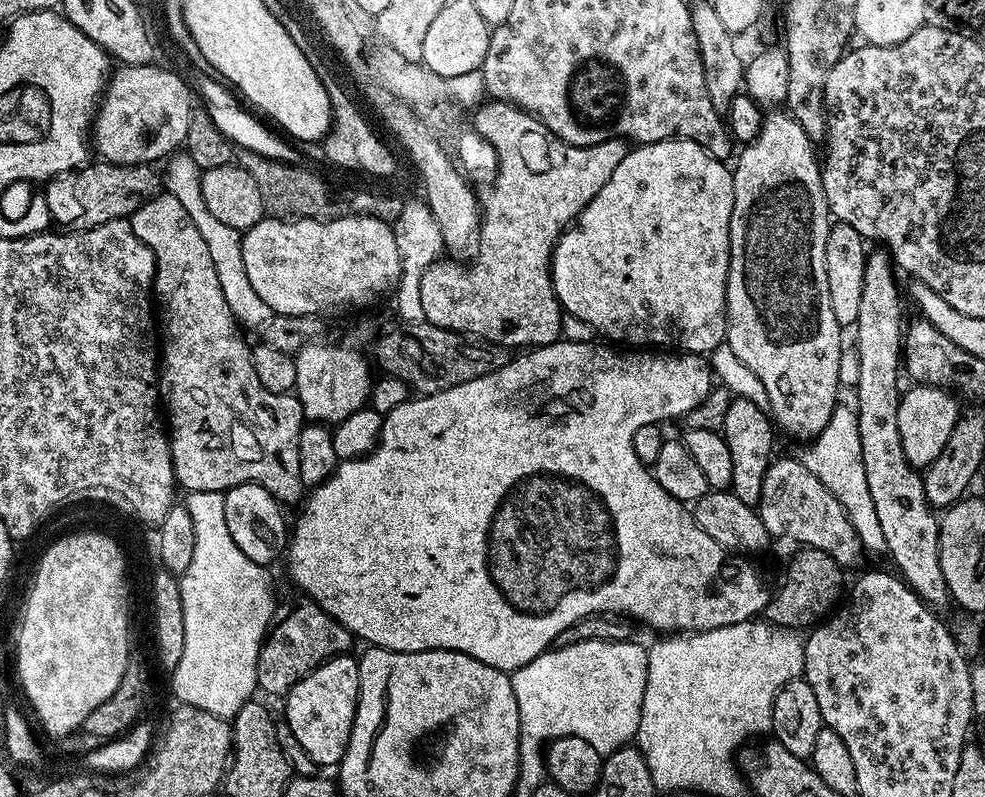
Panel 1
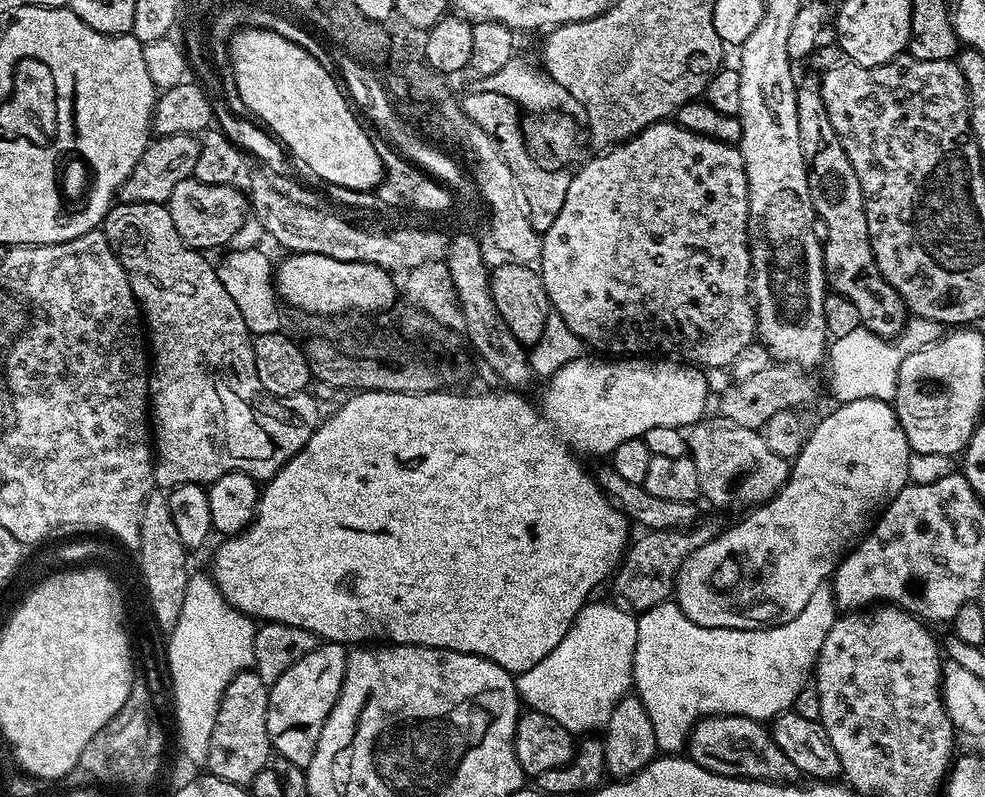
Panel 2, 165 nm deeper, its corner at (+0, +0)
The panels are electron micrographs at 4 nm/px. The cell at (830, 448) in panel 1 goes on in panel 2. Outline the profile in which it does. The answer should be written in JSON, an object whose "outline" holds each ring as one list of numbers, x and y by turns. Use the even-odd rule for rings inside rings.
{"outline":[[828,582,822,586,818,586,818,590,814,590,810,602,806,602,806,607,797,616,789,620,773,623,771,626,757,626,755,628,707,628,706,626,698,626,694,622,690,622,690,618,686,618,686,614,682,614,682,610,675,602,665,602,654,606,650,610,639,613,636,616,638,642,634,646,632,683,635,695,639,696,642,706,646,706,646,714,650,714,650,726,654,726,654,738,656,739,657,749,664,754,683,753,688,742,688,734,691,732,693,724,702,716,745,716,751,720,771,722,780,713,789,711,795,705,792,703,799,698,800,691,804,688,804,679,807,676,809,679,816,662,816,656,822,648,822,642,826,638,826,634,830,632,830,626,834,626,837,615,836,599,832,593,832,585]]}

